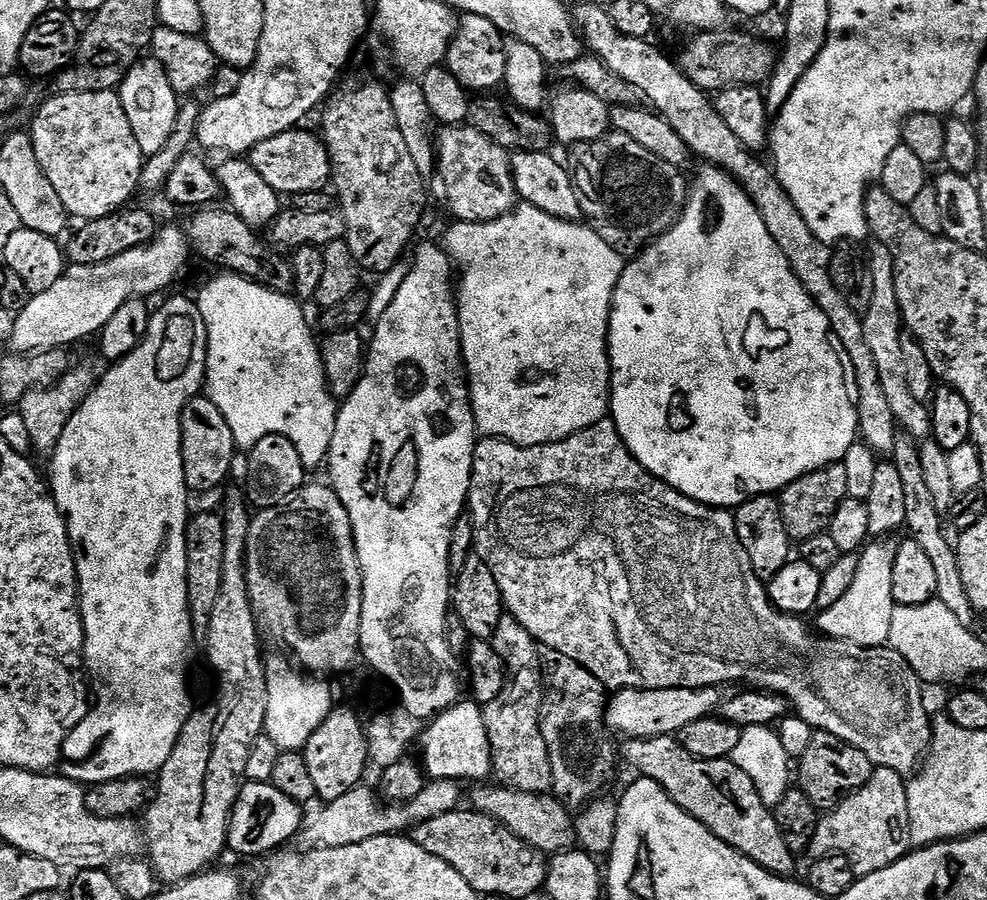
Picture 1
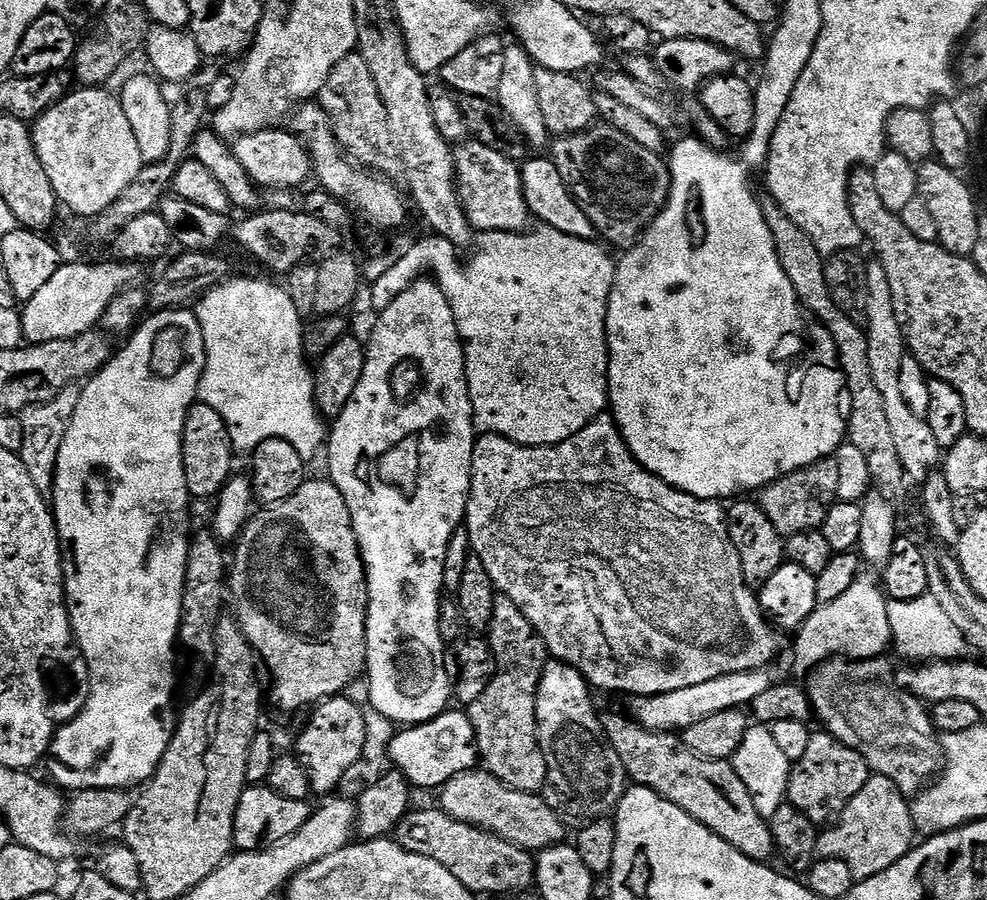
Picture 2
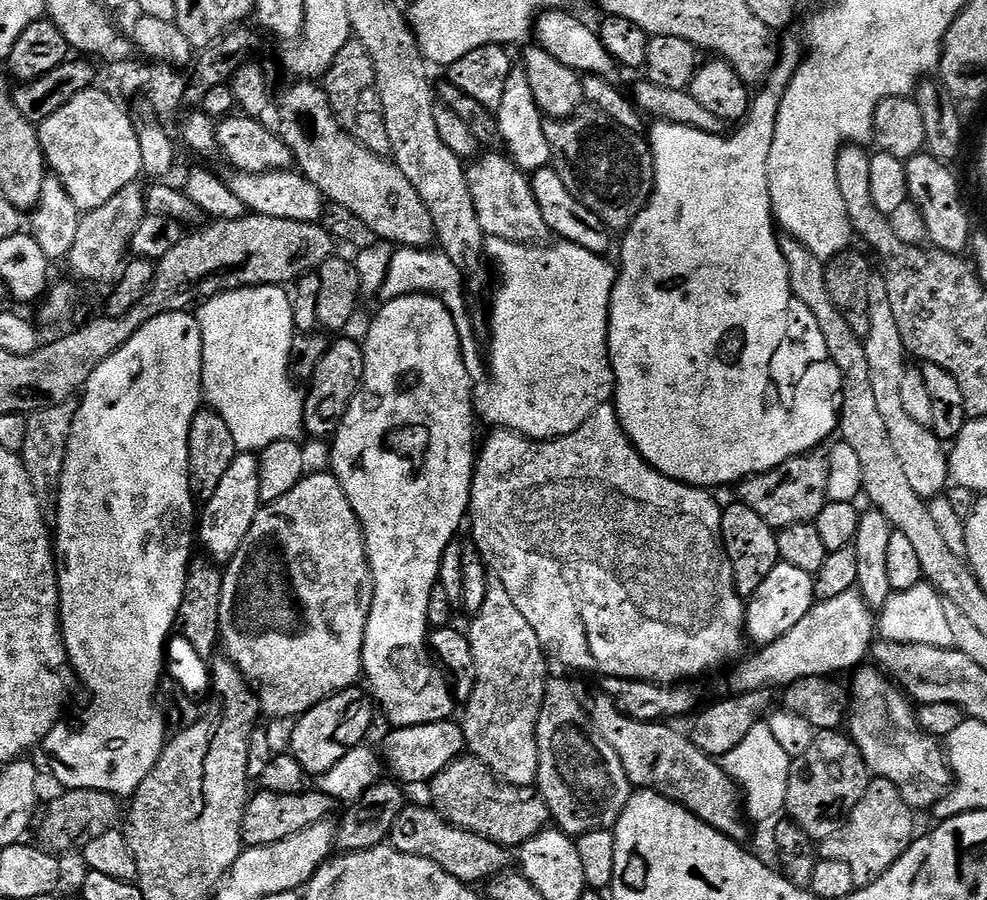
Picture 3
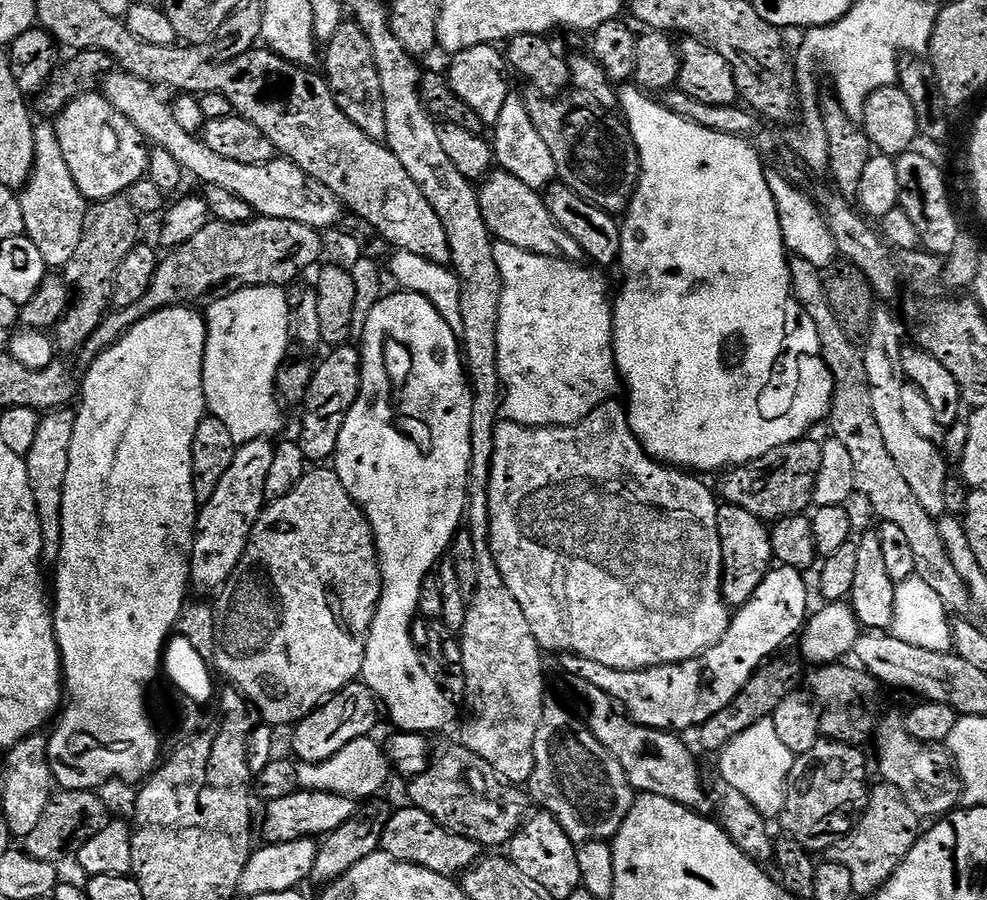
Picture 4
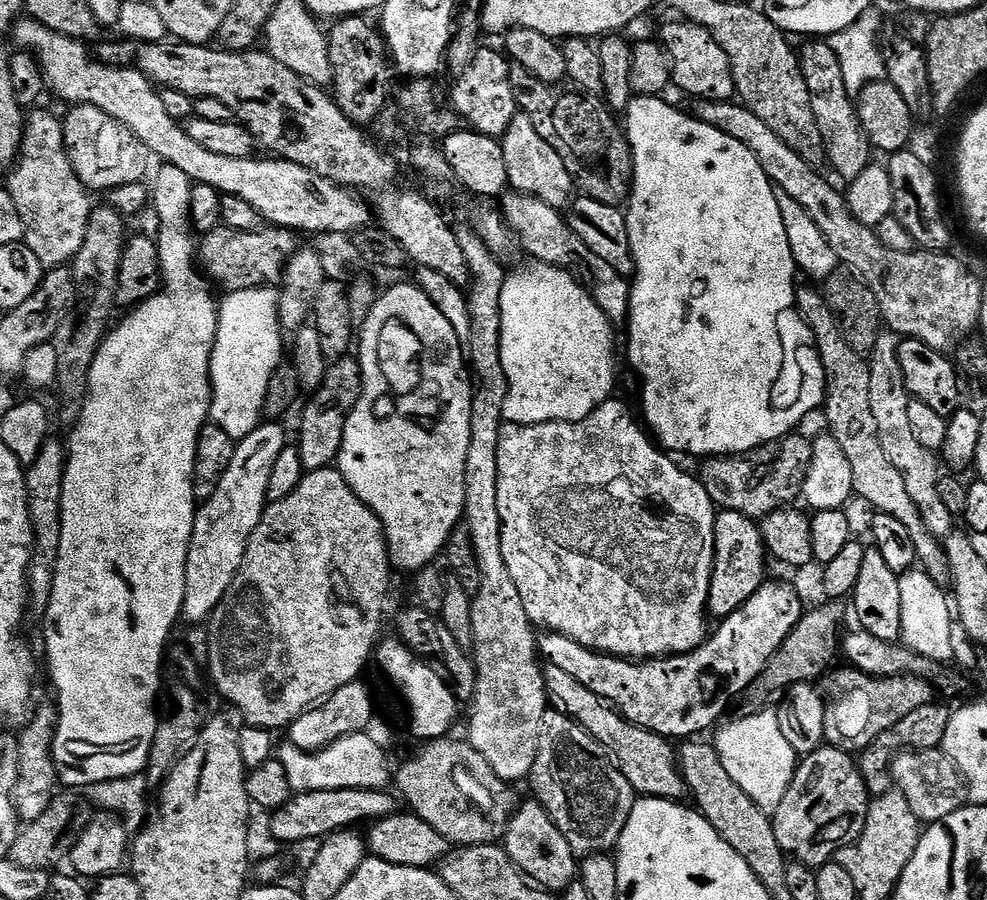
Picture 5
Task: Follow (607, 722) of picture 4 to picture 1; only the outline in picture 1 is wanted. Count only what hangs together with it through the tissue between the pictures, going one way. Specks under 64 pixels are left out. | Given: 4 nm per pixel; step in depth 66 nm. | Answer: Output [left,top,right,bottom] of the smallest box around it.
[622,736,797,878]

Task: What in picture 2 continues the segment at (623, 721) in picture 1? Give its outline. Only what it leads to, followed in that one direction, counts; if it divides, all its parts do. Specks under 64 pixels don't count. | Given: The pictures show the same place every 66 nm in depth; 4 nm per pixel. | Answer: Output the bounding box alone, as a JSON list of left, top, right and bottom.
[631,667,778,733]

